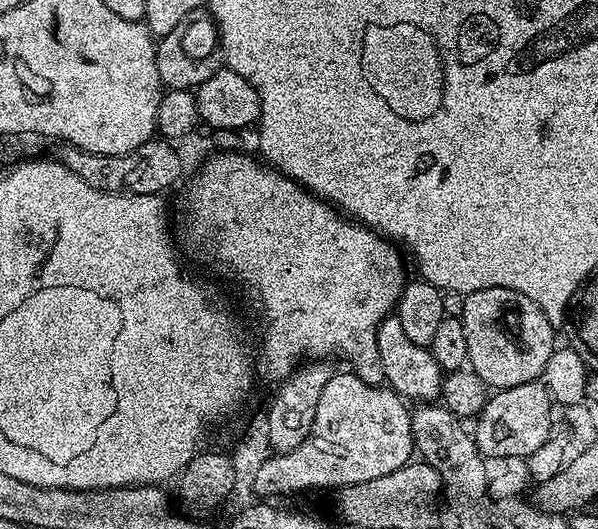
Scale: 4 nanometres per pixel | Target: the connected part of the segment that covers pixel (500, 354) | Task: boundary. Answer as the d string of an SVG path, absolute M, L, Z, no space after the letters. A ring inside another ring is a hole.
M486 288L467 295L463 302L462 321L466 328L468 366L483 380L485 387L505 390L518 384L537 381L543 375L547 361L554 351L552 344L554 327L550 324L550 320L546 320L538 304L534 304L534 300L526 300L526 296L510 288Z

